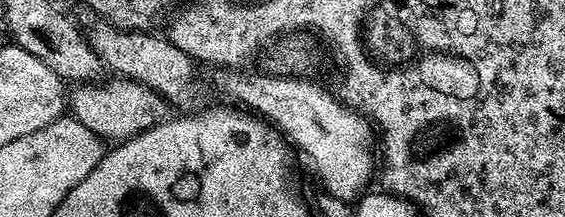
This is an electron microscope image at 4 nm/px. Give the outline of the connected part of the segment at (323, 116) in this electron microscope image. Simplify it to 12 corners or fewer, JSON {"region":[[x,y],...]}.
{"region":[[307,77],[211,83],[311,158],[326,194],[372,186],[372,124]]}

